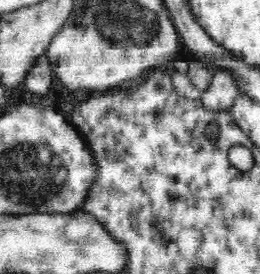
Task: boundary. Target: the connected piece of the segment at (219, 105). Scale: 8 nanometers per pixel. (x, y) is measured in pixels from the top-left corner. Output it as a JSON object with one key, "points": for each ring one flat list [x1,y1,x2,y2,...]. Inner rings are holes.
{"points":[[218,70,211,84,201,92,199,99,201,106,216,114,219,111,229,111,239,94,242,92,235,77,225,70]]}

